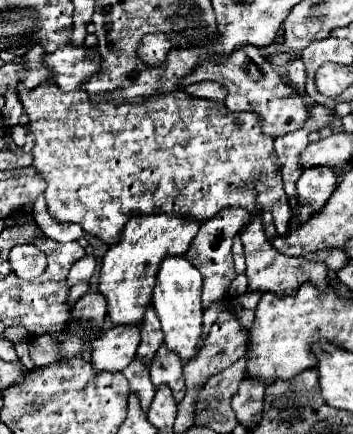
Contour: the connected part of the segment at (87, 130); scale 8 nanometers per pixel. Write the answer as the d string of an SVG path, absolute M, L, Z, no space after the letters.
M44 83L40 87L34 89L20 89L18 97L22 101L22 107L30 119L28 127L32 129L34 135L34 147L32 147L32 157L34 157L34 169L38 171L38 175L48 183L44 197L48 203L50 213L54 215L54 219L58 221L70 221L70 223L78 223L82 225L82 229L90 235L96 235L98 239L102 239L104 243L116 243L120 237L120 231L124 227L124 223L138 213L176 213L176 215L188 215L192 219L198 221L206 221L210 217L214 217L220 209L224 207L244 207L250 213L252 211L270 211L274 215L274 225L278 229L280 235L286 235L288 231L288 219L292 217L290 213L290 205L288 205L288 195L282 189L282 175L280 175L280 167L276 163L276 153L274 153L274 139L266 133L262 133L262 119L256 113L232 113L228 111L228 107L224 107L224 103L218 101L210 101L210 99L200 99L200 97L192 97L186 91L174 91L174 93L166 93L166 95L152 95L152 97L140 97L138 101L116 101L116 99L104 99L100 103L94 103L90 99L90 95L82 89L78 91L70 91L64 93L60 91L54 83Z

